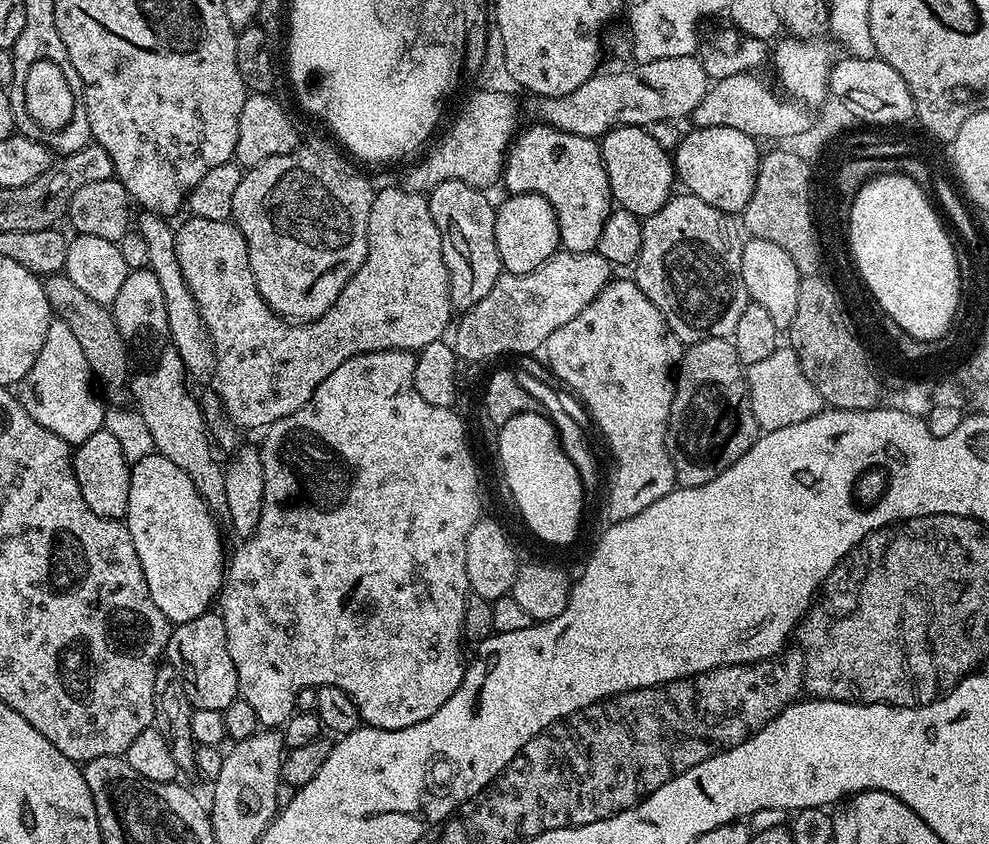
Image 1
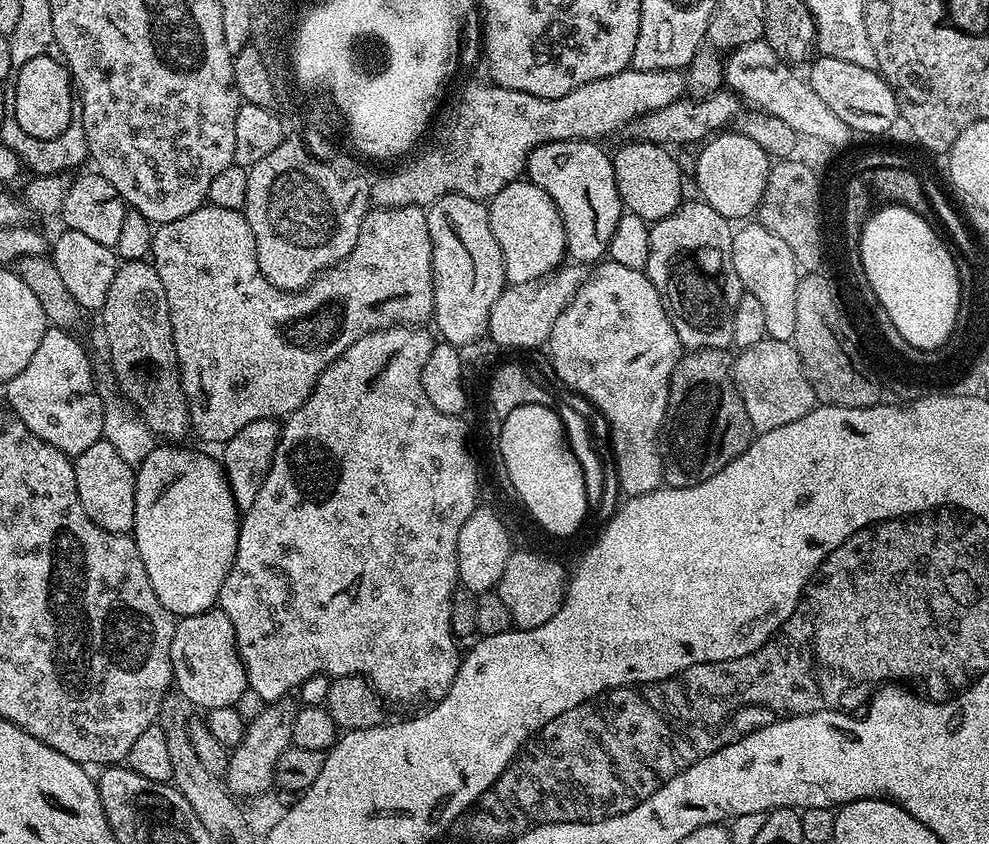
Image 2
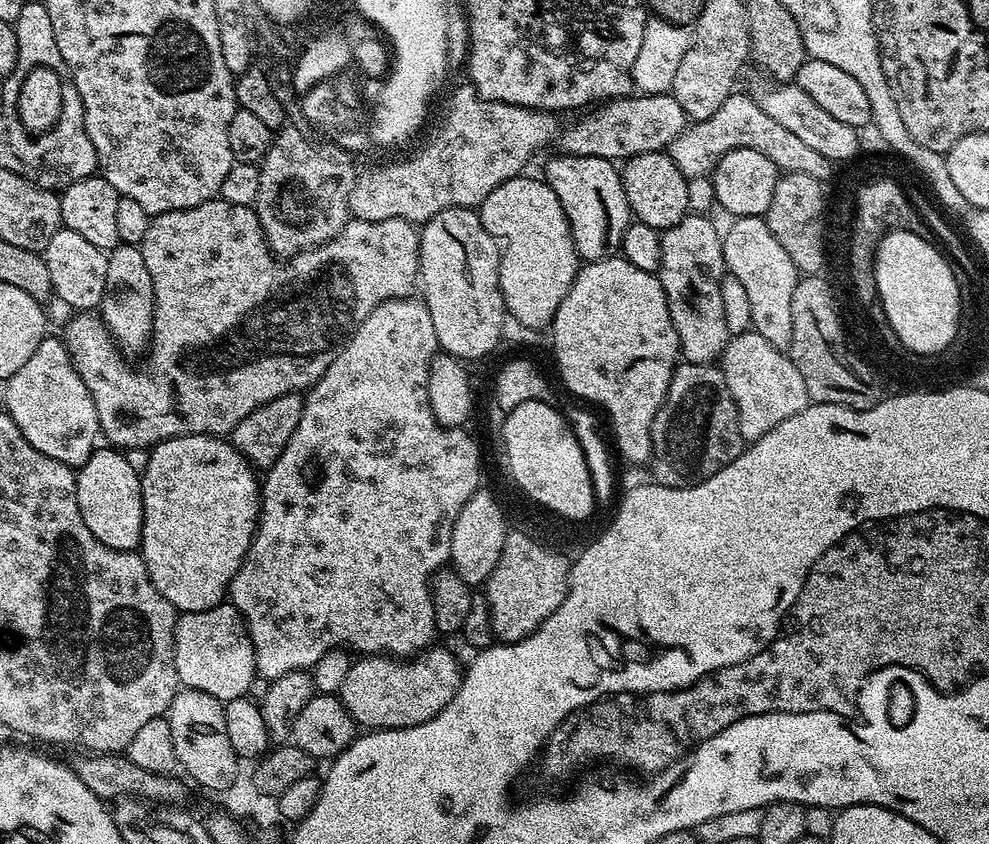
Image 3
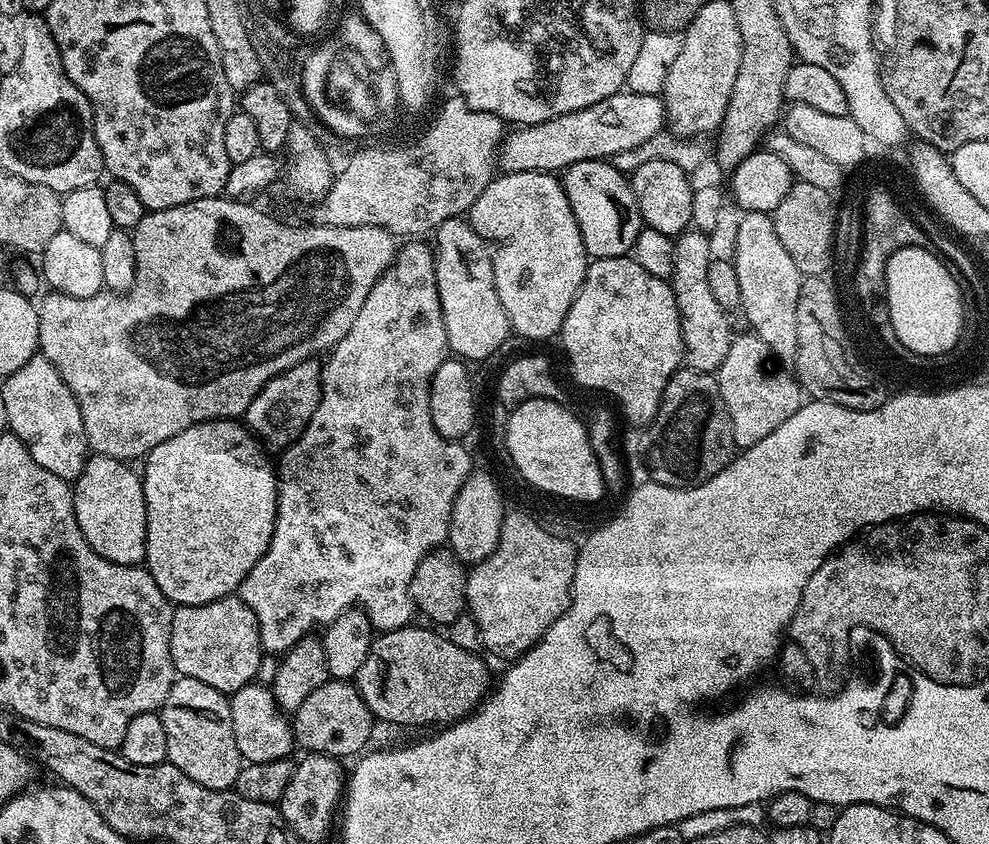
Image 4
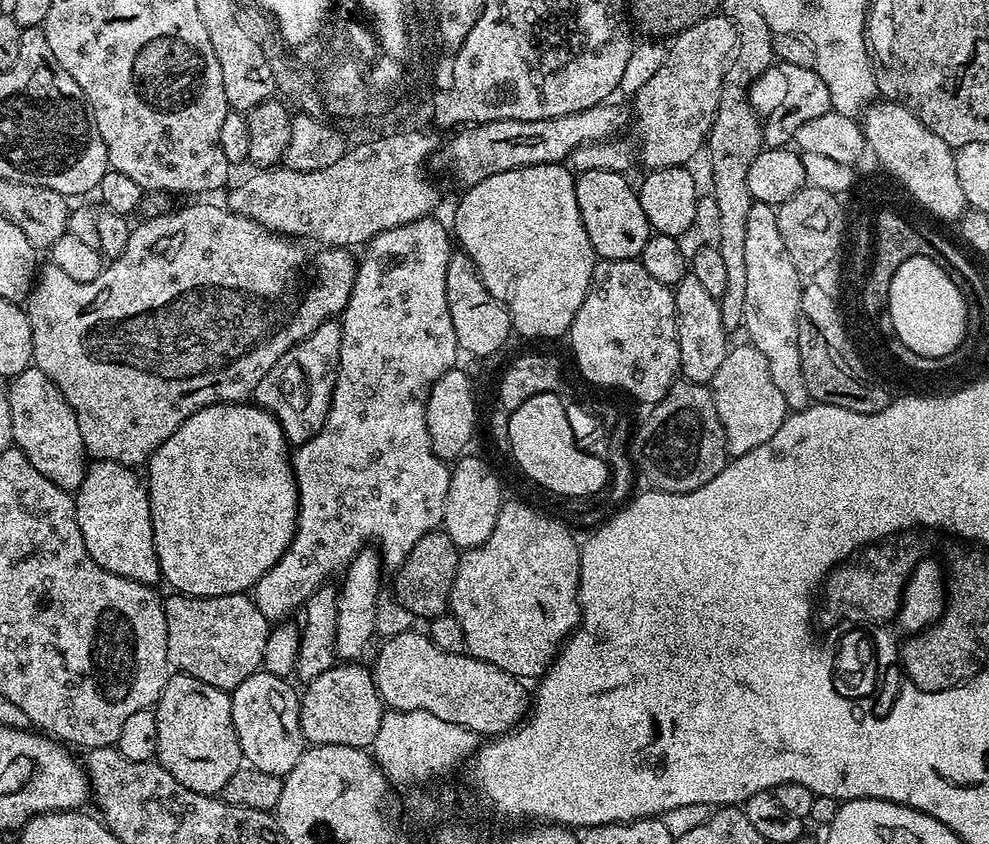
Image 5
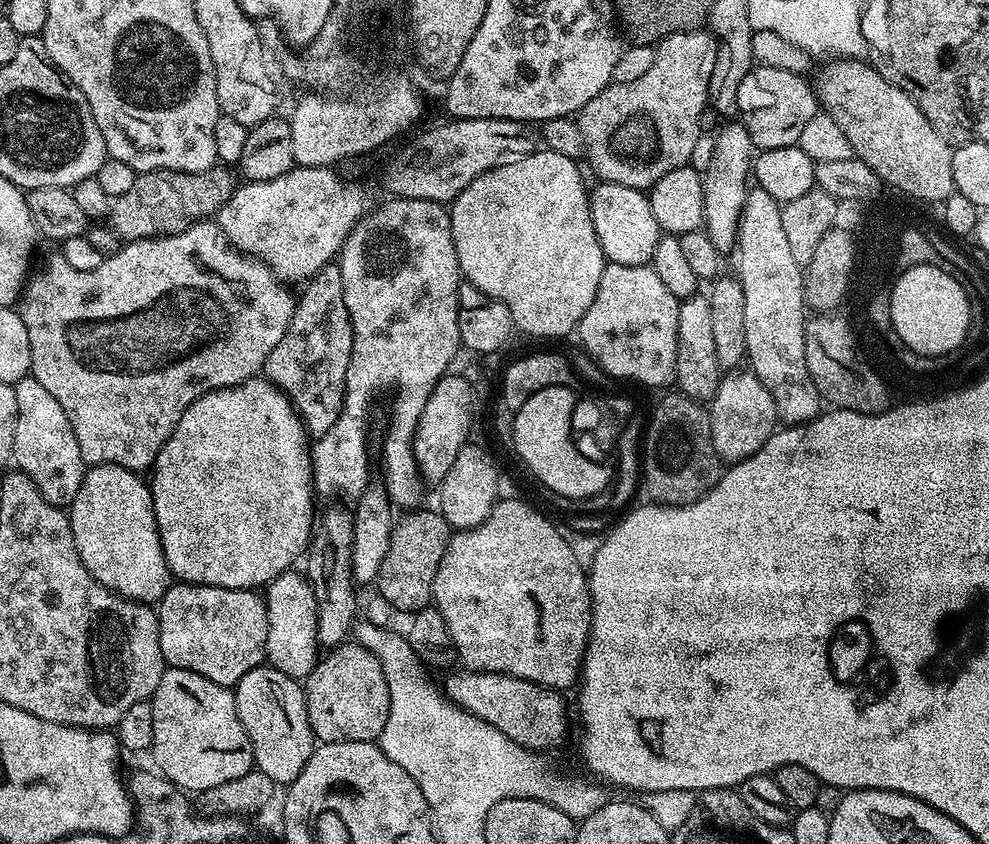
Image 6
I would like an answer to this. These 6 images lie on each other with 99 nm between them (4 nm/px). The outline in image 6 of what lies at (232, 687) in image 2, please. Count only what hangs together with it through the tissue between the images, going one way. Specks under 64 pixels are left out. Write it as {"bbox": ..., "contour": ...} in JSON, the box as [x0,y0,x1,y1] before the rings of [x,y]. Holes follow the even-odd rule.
{"bbox":[158,582,268,688],"contour":[[[173,582],[158,602],[160,645],[164,663],[169,668],[194,671],[222,687],[232,688],[250,670],[261,667],[266,660],[268,611],[263,595],[247,588],[219,588],[205,584]]]}

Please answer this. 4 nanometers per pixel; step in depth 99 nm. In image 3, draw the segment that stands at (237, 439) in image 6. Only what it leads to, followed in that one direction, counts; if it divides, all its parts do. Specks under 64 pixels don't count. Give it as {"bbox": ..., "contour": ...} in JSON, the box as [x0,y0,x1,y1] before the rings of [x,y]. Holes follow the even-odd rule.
{"bbox":[139,436,262,614],"contour":[[[175,436],[155,445],[147,453],[147,456],[148,461],[145,462],[144,468],[142,464],[142,475],[140,477],[144,521],[142,522],[142,538],[140,539],[139,551],[144,557],[150,578],[159,592],[176,608],[177,613],[183,614],[213,608],[225,599],[228,585],[232,583],[234,574],[242,566],[242,562],[252,545],[252,539],[256,537],[256,521],[260,518],[260,494],[262,491],[262,484],[258,476],[256,480],[257,469],[249,464],[248,459],[227,439],[218,436]]]}

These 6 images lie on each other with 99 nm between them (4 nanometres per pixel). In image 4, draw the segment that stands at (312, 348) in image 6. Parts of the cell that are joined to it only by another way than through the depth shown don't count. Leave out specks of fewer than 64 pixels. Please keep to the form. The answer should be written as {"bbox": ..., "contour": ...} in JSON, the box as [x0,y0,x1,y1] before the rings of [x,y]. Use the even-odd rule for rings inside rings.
{"bbox":[242,358,321,449],"contour":[[[316,358],[298,362],[290,366],[290,370],[270,378],[270,382],[266,382],[266,386],[254,398],[254,402],[250,402],[242,420],[248,431],[264,445],[265,449],[289,448],[302,434],[302,430],[306,430],[310,418],[314,418],[314,410],[318,410],[321,367],[321,361]]]}

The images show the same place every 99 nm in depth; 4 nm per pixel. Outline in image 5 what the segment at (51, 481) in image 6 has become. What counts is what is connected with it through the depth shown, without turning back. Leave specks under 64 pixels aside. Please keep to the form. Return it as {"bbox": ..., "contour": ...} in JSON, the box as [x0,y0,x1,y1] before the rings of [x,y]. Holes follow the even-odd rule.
{"bbox":[8,366,90,493],"contour":[[[33,366],[11,377],[8,401],[12,419],[12,444],[20,448],[30,463],[42,470],[50,482],[54,482],[54,486],[75,493],[88,470],[90,460],[84,451],[78,418],[58,386],[54,386],[54,382],[50,382],[50,378],[46,378],[40,368]]]}

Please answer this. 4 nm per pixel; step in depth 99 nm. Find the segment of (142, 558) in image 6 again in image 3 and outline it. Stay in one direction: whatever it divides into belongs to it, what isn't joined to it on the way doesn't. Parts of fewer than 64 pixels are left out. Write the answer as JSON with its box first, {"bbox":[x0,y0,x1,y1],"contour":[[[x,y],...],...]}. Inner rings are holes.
{"bbox":[76,446,144,552],"contour":[[[112,446],[97,447],[76,472],[76,497],[82,522],[102,542],[102,546],[119,552],[139,549],[142,538],[144,507],[142,506],[141,473],[127,460],[123,451]]]}

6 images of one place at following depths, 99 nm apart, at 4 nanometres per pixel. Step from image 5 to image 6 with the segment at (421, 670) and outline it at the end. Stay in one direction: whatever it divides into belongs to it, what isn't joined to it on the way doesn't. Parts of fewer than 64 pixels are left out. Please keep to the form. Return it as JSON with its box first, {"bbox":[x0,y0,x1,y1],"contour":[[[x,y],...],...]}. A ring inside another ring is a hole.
{"bbox":[442,670,570,754],"contour":[[[459,670],[460,672],[452,672],[445,678],[444,684],[442,683],[442,691],[452,703],[460,707],[464,712],[469,712],[474,718],[480,718],[482,722],[488,722],[490,726],[494,726],[494,730],[502,730],[502,734],[506,734],[506,738],[510,738],[510,742],[518,742],[518,746],[523,748],[531,748],[533,752],[540,754],[545,750],[543,748],[556,748],[568,736],[568,708],[570,712],[570,704],[563,700],[561,693],[555,688],[547,688],[541,684],[534,682],[526,682],[524,678],[514,678],[507,676],[501,672],[473,672],[471,670]]]}

